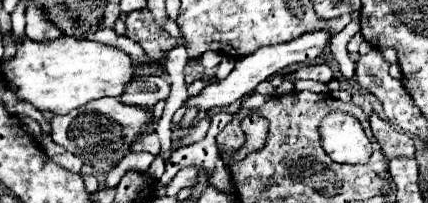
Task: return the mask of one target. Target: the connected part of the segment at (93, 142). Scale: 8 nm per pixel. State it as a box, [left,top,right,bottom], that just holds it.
[52,97,154,171]

